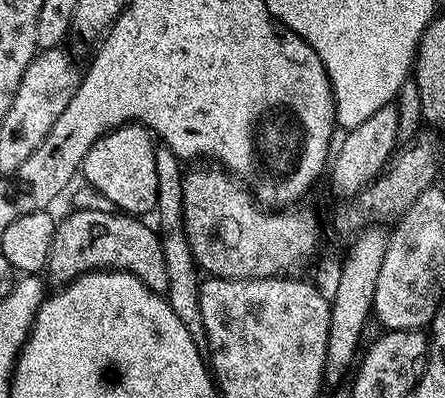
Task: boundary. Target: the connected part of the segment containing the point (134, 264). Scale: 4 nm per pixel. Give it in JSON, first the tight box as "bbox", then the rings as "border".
{"bbox":[47,210,168,294],"border":[[[72,210],[65,220],[61,219],[56,225],[48,255],[47,279],[52,279],[56,286],[63,286],[88,272],[115,270],[134,274],[150,290],[164,294],[168,280],[162,242],[157,229],[144,223],[148,222],[120,212]]]}

